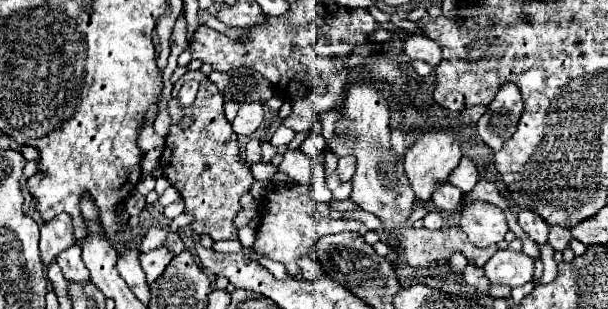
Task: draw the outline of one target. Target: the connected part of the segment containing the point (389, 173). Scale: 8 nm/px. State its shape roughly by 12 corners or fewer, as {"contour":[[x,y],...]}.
{"contour":[[370,81],[348,87],[326,147],[354,155],[350,199],[384,229],[414,195],[390,147],[388,103]]}

